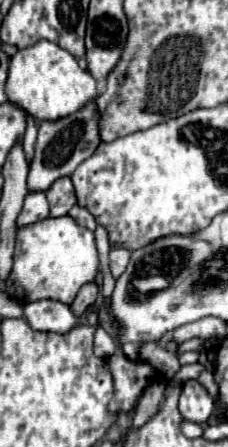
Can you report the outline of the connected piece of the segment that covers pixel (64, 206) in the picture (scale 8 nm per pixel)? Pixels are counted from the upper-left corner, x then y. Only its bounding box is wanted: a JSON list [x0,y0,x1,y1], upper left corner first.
[46,177,76,217]

